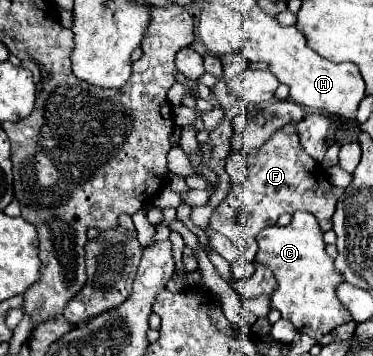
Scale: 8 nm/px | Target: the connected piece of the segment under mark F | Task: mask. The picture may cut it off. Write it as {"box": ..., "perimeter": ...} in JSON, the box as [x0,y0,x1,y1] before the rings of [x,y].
{"box":[209,123,339,257],"perimeter":[[[297,123],[279,129],[253,157],[237,151],[227,155],[225,171],[231,177],[231,189],[213,211],[209,225],[223,233],[239,251],[249,251],[247,257],[255,251],[257,233],[275,225],[283,213],[293,215],[295,211],[307,211],[317,217],[323,231],[331,229],[331,215],[339,195],[333,195],[333,187],[327,189],[319,185],[319,165],[303,151],[295,127]]]}

